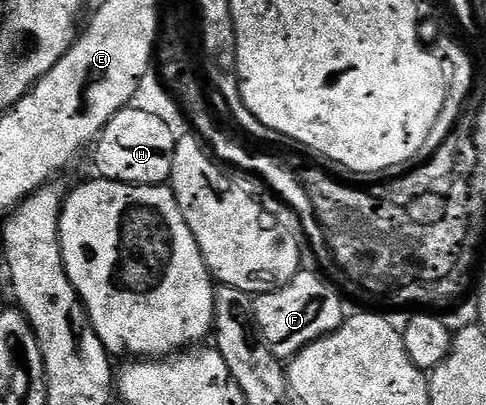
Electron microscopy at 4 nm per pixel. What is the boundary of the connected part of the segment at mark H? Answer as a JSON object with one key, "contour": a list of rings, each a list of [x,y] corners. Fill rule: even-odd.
{"contour":[[[127,108],[116,112],[112,120],[96,139],[94,150],[94,166],[101,177],[107,178],[109,182],[125,182],[127,186],[161,186],[169,183],[172,172],[172,156],[174,155],[174,143],[176,133],[158,114],[150,110],[134,110]]]}

